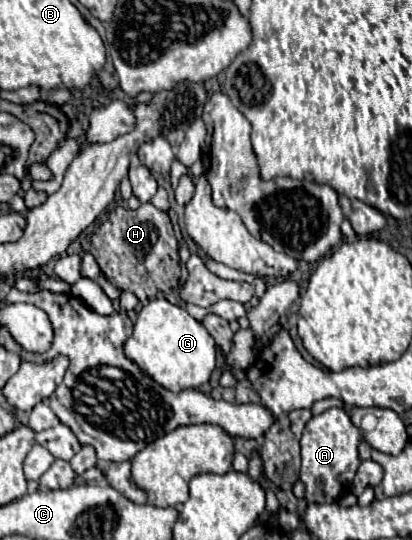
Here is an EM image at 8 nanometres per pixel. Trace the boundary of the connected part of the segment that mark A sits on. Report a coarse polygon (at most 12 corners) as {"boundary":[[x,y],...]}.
{"boundary":[[342,407],[306,423],[300,481],[334,503],[360,465],[360,429]]}

